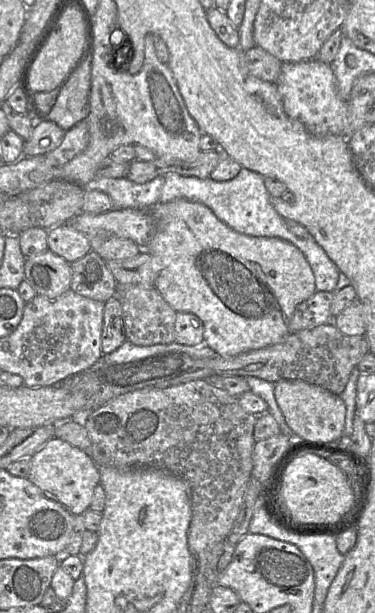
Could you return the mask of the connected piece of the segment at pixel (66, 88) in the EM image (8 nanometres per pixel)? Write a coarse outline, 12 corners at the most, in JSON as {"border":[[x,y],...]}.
{"border":[[91,59],[60,87],[49,119],[68,131],[89,114]]}

